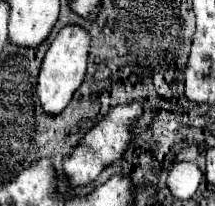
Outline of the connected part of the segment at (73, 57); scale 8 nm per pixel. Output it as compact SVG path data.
M66 25L64 29L60 29L60 33L52 41L52 45L42 61L42 69L38 75L38 97L40 97L40 105L42 105L42 109L46 109L46 113L58 115L70 103L74 91L84 81L86 67L88 67L88 55L90 55L90 35L84 27Z

